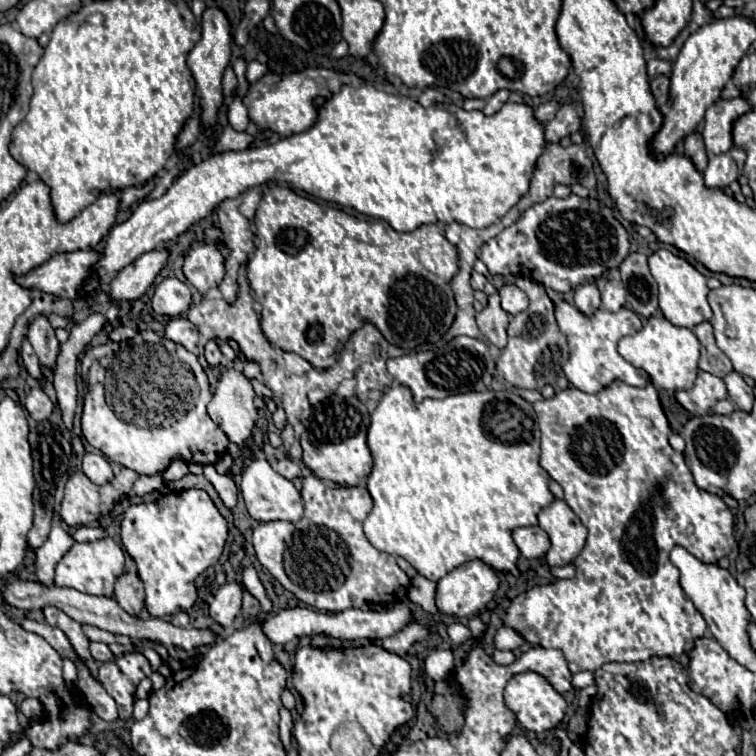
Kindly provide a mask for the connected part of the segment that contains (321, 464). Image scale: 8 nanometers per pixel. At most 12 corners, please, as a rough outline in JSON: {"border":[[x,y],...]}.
{"border":[[326,396],[300,436],[304,464],[336,486],[372,472],[370,414]]}

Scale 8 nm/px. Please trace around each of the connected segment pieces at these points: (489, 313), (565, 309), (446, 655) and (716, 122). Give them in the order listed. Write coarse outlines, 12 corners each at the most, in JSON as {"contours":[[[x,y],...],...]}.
{"contours":[[[499,294],[476,314],[476,324],[486,340],[506,346],[508,312]],[[556,304],[570,356],[564,374],[596,394],[614,380],[646,386],[648,374],[616,350],[642,324],[632,310],[588,318]],[[434,649],[424,659],[424,671],[435,682],[454,668],[452,651]],[[744,98],[716,100],[704,118],[708,154],[732,148],[732,124]]]}

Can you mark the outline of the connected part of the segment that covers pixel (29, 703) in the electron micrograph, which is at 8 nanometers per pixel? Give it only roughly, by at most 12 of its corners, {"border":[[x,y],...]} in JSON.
{"border":[[24,698],[20,706],[28,720],[44,716],[44,708],[36,698]]}

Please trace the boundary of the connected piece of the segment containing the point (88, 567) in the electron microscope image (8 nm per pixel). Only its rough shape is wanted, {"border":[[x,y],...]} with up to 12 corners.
{"border":[[112,538],[76,542],[54,584],[112,598],[124,552]]}

